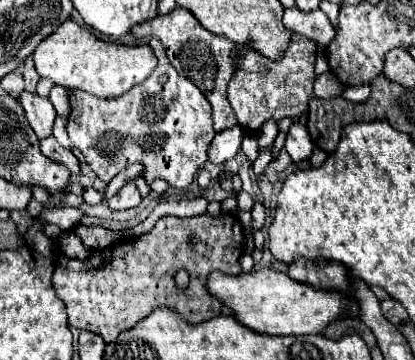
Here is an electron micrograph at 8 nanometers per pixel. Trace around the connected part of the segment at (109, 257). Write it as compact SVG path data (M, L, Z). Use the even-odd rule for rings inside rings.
M223 212L221 216L213 218L209 214L193 216L193 218L159 218L151 232L139 236L139 238L127 238L117 242L113 248L107 250L91 250L85 260L69 258L55 246L55 274L53 274L53 286L57 296L65 302L69 324L79 330L89 330L99 334L107 344L117 340L117 336L125 330L131 330L139 320L147 318L155 308L167 306L173 312L181 314L189 324L199 324L205 320L211 320L221 314L223 302L215 300L213 294L207 290L207 278L213 270L219 270L223 274L237 276L241 272L239 258L243 254L243 242L245 232L241 222L229 214ZM179 270L189 272L189 286L177 288L175 274Z

